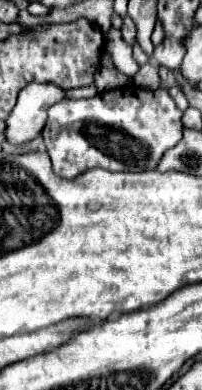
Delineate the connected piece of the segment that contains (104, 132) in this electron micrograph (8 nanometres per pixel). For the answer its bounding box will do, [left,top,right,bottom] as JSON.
[41,87,183,179]

